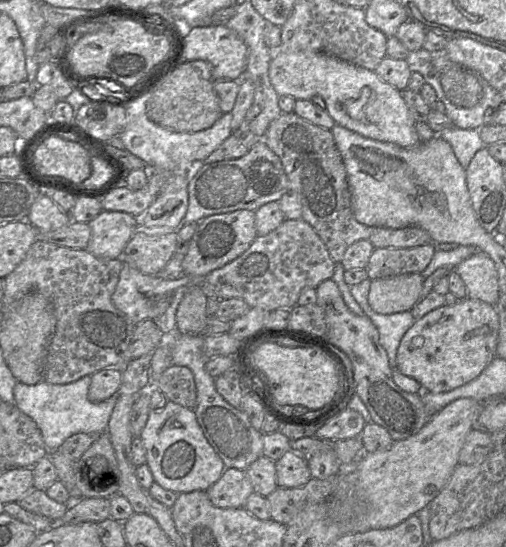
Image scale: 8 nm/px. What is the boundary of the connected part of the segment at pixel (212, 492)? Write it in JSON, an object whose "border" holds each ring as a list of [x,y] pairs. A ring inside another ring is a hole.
{"border":[[[226,468],[211,487],[206,490],[211,503],[219,508],[244,508],[248,497],[254,492],[251,481],[245,470]]]}

